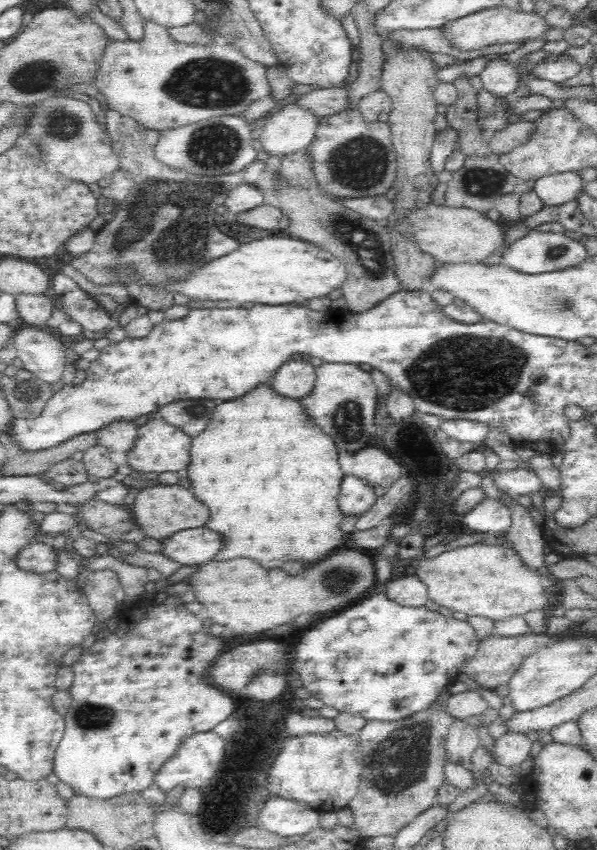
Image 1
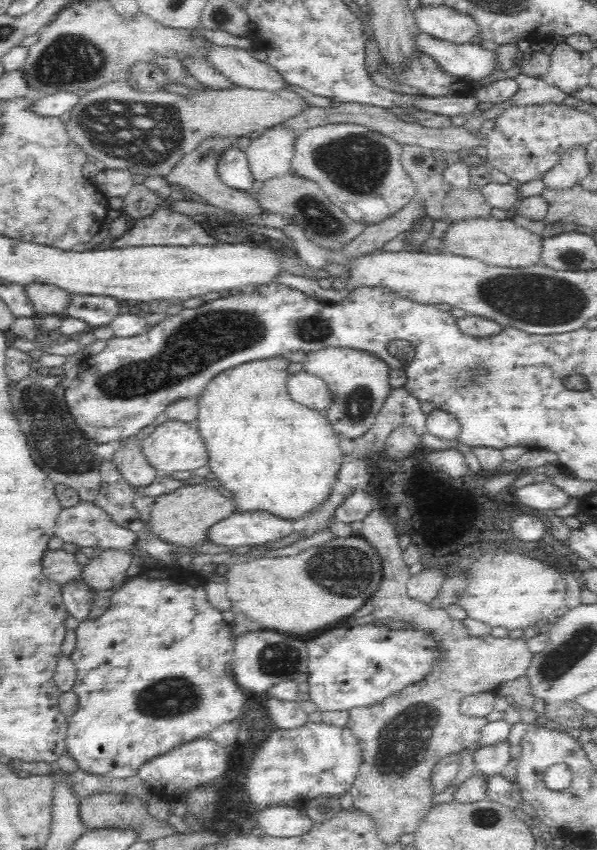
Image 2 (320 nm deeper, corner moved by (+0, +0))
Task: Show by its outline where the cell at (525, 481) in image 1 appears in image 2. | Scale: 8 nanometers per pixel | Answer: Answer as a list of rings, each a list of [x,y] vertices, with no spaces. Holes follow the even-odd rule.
[[[551,480],[524,486],[516,490],[515,494],[524,506],[543,512],[560,510],[572,500],[571,496],[555,486]]]

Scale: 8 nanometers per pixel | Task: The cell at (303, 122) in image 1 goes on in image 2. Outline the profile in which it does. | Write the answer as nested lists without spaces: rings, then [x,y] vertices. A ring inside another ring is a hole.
[[[275,125],[251,140],[245,153],[254,181],[265,183],[290,171],[294,138],[296,131]]]

